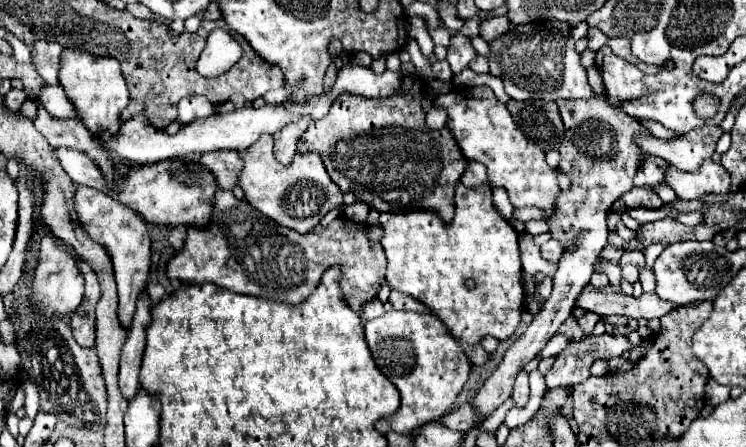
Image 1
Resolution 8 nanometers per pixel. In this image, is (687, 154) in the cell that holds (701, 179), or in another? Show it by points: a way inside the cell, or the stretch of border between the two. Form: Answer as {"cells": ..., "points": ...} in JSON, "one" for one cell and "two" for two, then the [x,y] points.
{"cells":"two","points":[[667,165],[675,166],[678,170],[683,170],[684,172],[695,172],[699,170],[699,167],[705,161],[710,159]]}

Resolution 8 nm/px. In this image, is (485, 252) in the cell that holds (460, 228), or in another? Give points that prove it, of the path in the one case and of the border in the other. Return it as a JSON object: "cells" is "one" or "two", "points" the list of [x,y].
{"cells":"one","points":[[477,236]]}

